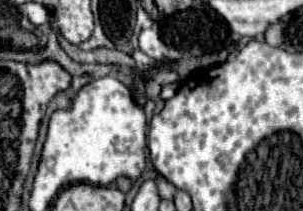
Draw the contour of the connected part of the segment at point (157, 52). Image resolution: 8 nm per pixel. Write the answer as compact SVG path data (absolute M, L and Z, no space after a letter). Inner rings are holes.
M144 29L140 33L140 49L150 57L150 59L164 59L168 47L162 43L160 35L156 29Z

